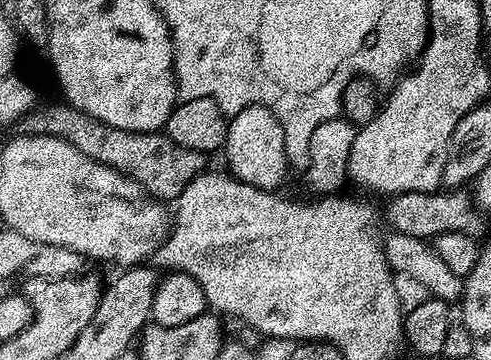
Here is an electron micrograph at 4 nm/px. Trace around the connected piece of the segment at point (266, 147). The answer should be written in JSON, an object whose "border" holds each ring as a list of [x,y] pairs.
{"border":[[[251,104],[230,116],[221,155],[225,157],[224,166],[228,174],[255,188],[276,190],[276,186],[284,179],[287,171],[289,172],[289,160],[284,151],[283,126],[276,115],[265,106]]]}

